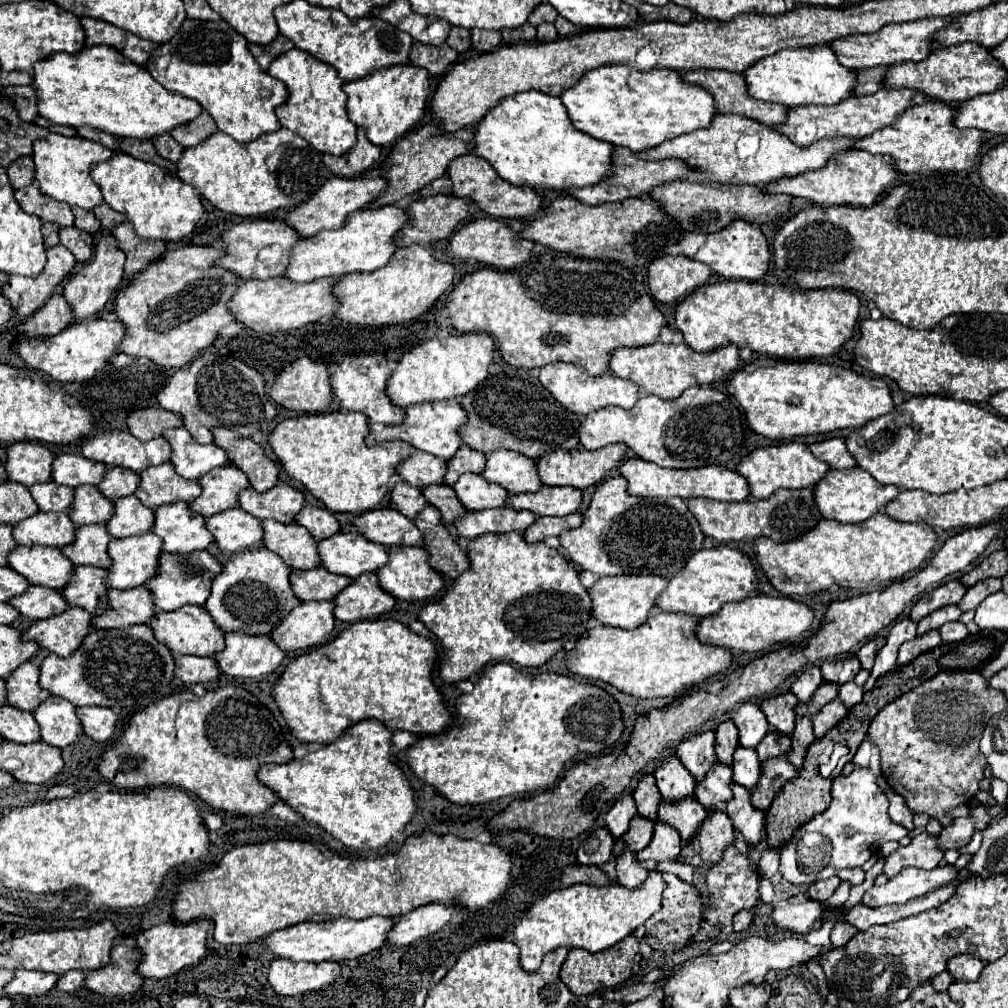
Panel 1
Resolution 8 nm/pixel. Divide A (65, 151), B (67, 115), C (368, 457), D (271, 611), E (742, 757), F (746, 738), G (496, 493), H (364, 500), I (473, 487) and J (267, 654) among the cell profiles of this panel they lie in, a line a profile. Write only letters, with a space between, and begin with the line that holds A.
A
B
C H
D
E
F
G I
J

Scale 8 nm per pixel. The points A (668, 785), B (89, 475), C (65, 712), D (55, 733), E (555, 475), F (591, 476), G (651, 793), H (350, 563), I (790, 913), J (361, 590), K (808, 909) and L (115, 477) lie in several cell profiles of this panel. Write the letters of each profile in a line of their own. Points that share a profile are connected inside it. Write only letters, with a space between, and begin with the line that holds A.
A
B
C D
E F
G
H
I K
J
L

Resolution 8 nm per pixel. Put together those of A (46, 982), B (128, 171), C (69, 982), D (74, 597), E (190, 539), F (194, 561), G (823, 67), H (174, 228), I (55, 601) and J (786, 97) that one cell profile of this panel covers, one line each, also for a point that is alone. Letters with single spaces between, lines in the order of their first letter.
A
B H
C
D
E
F
G J
I

